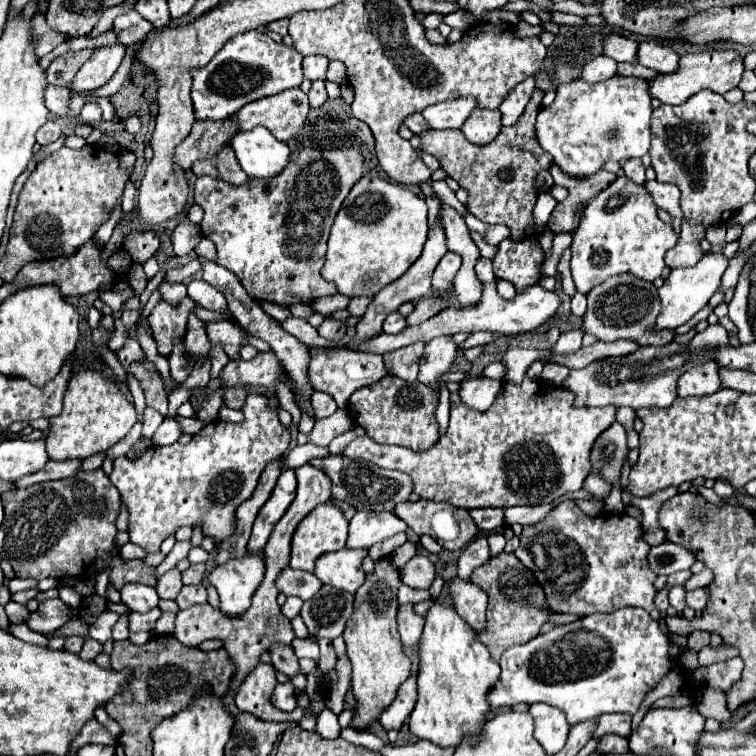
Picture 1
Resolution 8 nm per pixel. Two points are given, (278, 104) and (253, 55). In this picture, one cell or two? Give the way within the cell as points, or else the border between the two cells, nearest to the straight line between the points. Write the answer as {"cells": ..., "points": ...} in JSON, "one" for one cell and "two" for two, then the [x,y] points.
{"cells":"two","points":[[230,118],[234,116],[236,111],[245,107],[248,103],[277,95],[282,91],[300,88]]}

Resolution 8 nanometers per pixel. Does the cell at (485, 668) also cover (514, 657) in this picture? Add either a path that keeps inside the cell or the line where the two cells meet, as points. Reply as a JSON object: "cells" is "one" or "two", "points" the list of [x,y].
{"cells":"two","points":[[494,712],[488,696],[490,691],[493,691],[501,675],[499,662]]}

